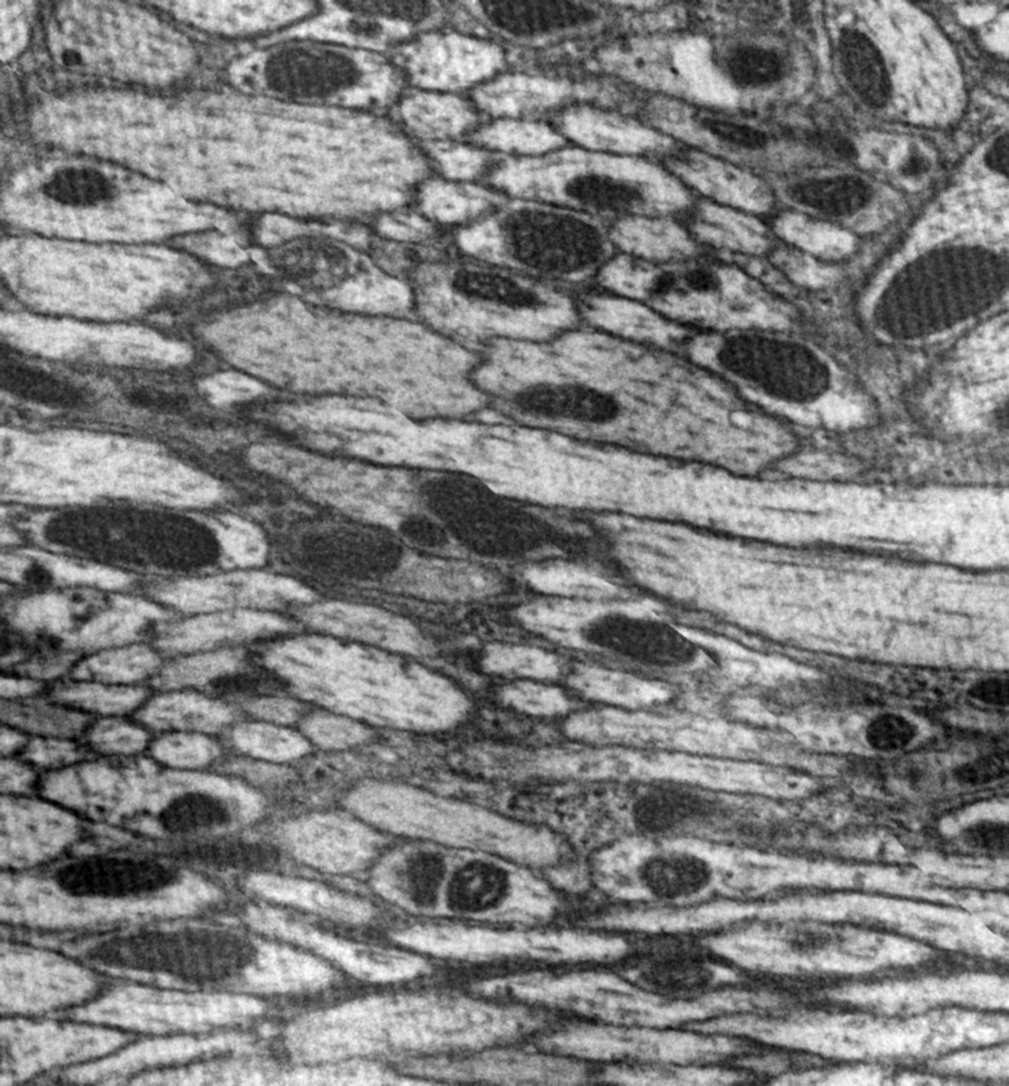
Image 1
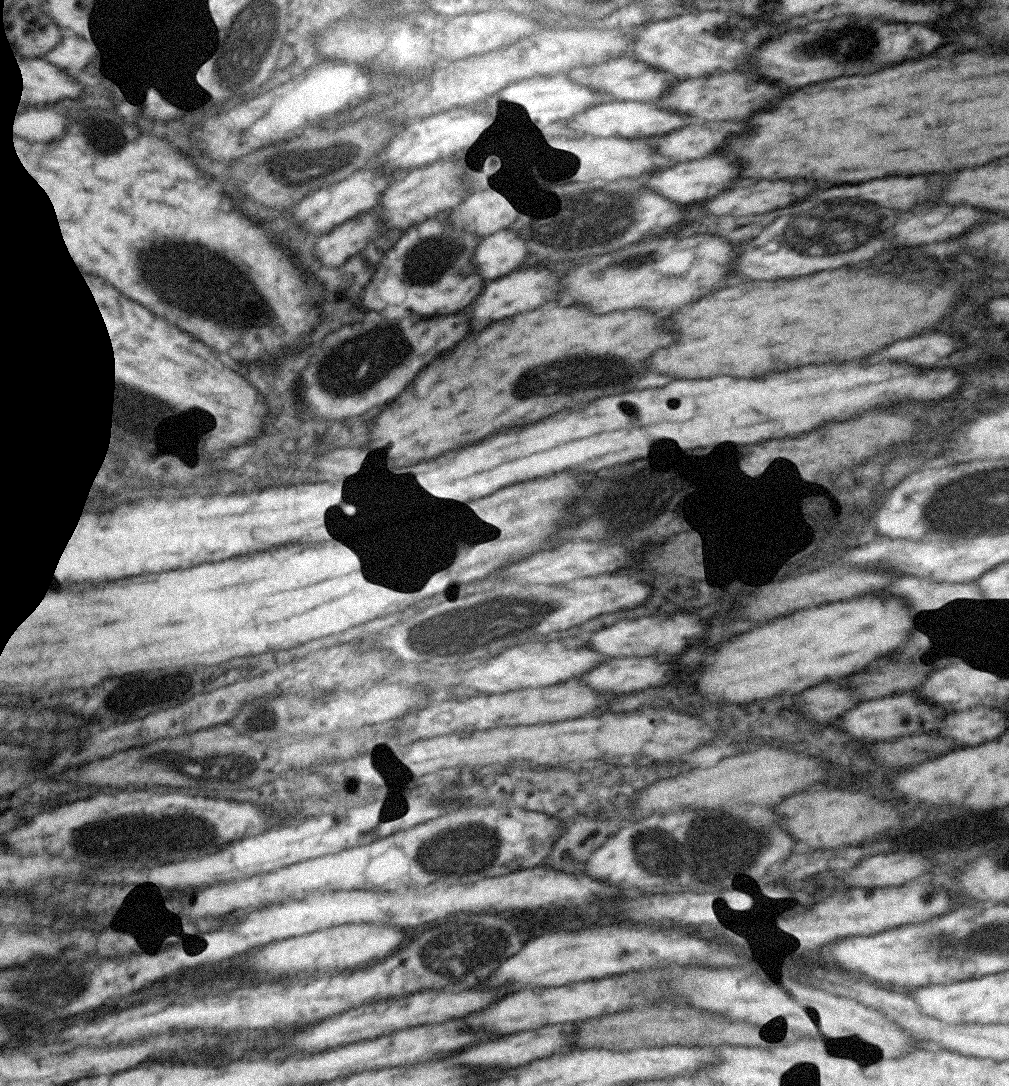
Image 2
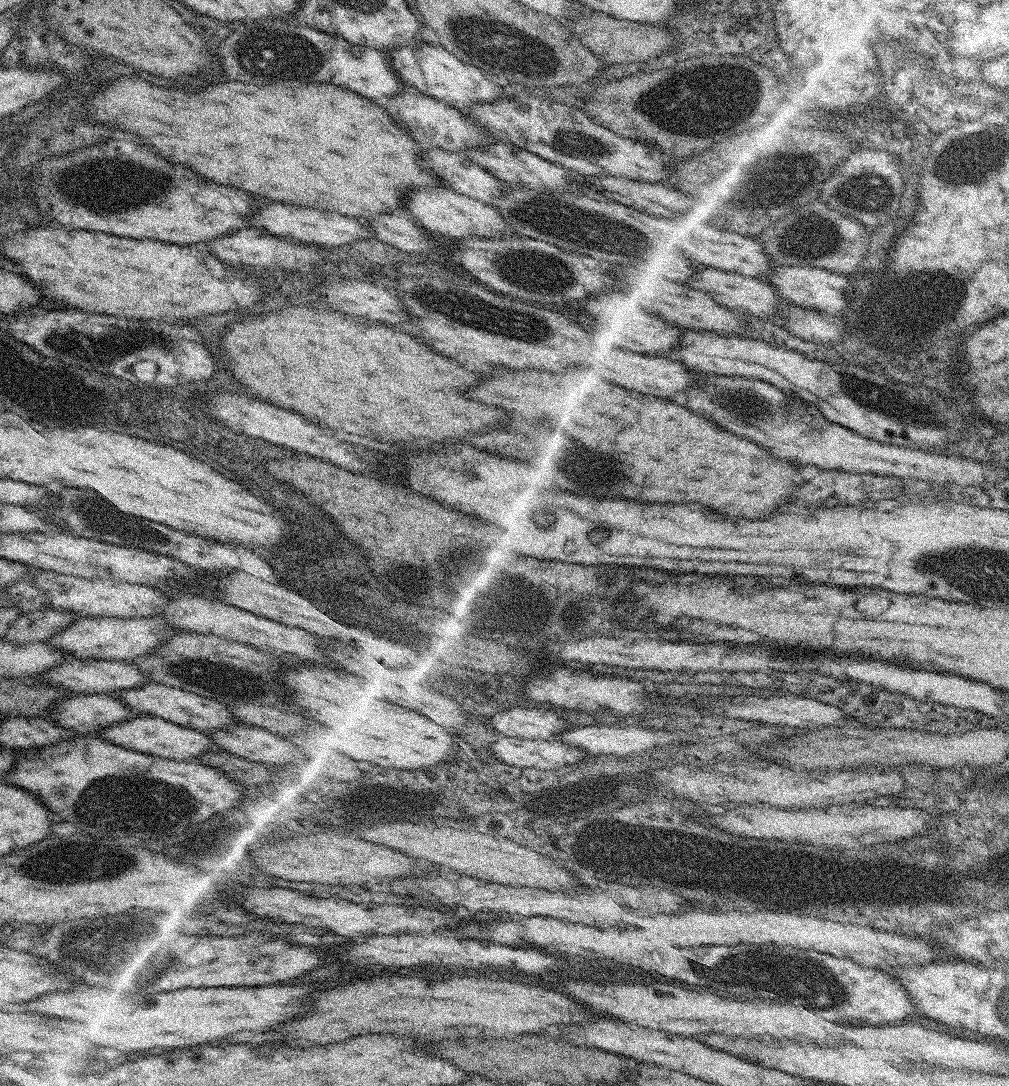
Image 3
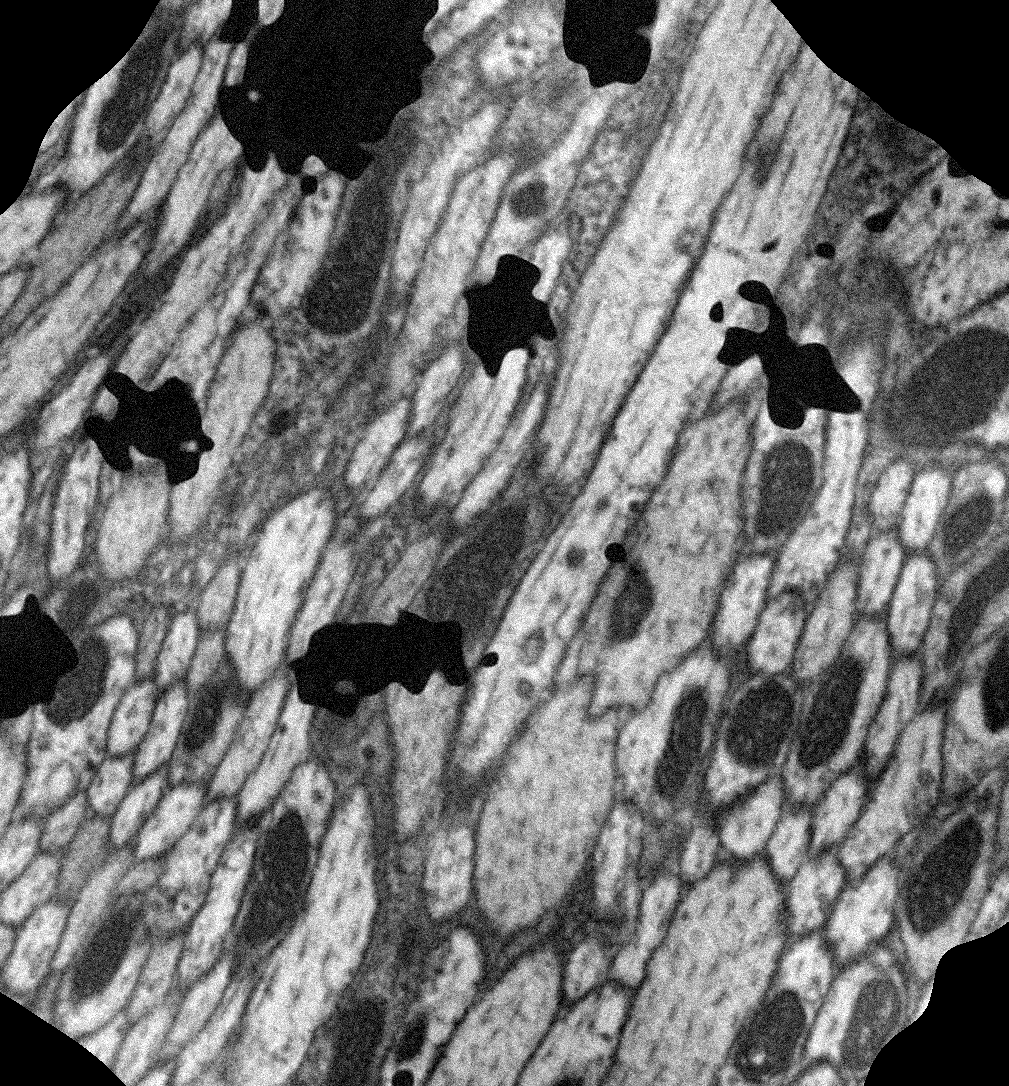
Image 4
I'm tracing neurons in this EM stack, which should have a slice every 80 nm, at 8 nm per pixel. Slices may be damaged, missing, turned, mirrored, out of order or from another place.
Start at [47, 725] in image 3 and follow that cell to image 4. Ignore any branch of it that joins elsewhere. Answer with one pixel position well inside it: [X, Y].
[57, 829]

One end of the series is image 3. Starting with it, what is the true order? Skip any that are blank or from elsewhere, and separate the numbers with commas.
3, 4, 1, 2

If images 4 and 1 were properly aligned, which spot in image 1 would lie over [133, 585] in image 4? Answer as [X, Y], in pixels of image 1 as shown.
[312, 816]

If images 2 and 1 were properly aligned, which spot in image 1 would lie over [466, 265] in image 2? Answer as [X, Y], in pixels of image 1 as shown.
[655, 283]

